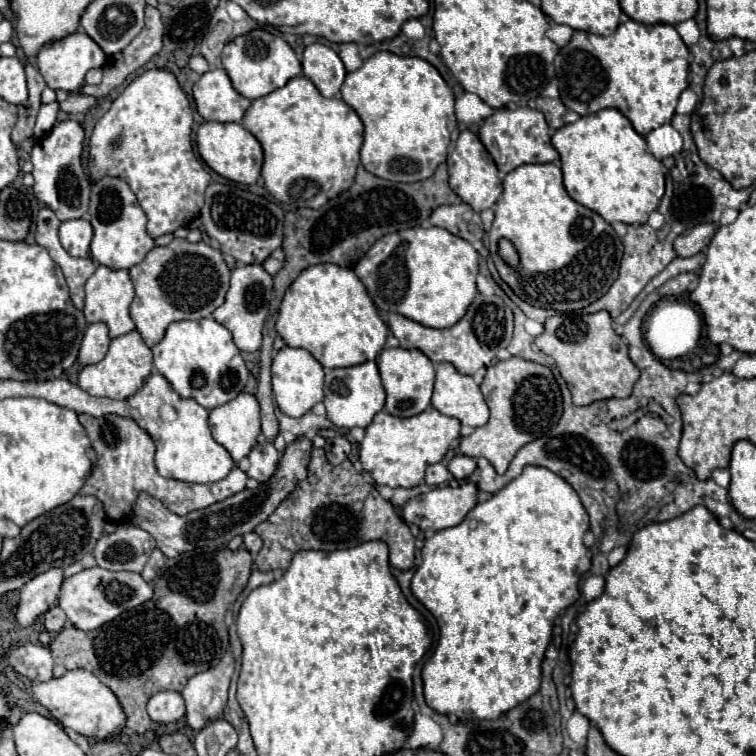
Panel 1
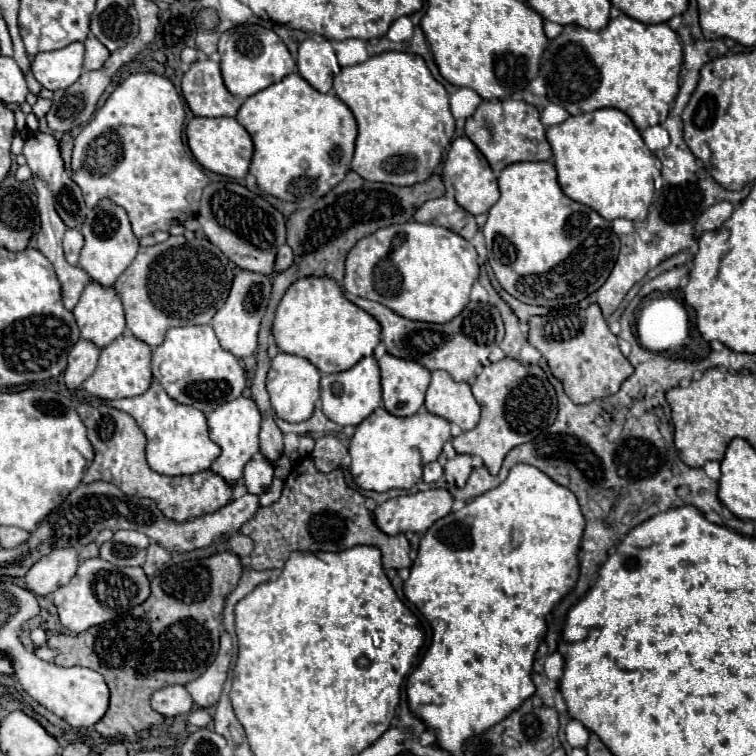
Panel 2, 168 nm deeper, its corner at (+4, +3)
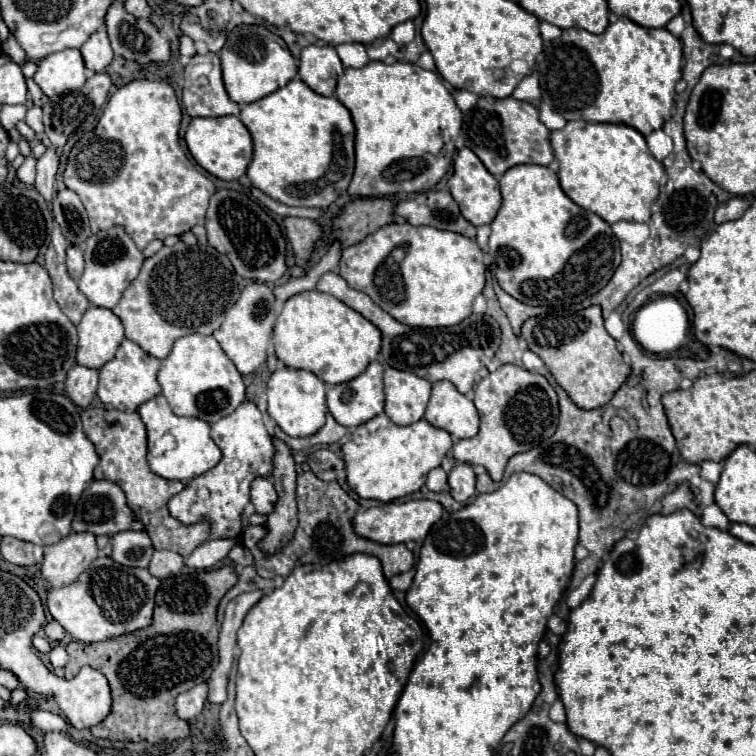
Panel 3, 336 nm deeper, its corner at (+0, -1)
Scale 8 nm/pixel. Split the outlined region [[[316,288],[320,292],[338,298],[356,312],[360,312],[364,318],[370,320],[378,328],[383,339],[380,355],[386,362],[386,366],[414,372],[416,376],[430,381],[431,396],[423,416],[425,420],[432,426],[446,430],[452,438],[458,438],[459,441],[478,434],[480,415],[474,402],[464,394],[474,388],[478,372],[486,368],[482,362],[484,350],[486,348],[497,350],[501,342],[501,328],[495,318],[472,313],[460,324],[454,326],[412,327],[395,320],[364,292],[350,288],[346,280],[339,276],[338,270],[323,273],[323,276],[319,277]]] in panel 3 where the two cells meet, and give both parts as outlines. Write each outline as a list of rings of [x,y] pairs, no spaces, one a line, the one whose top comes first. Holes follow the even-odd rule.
[[[338,270],[323,273],[323,276],[319,277],[316,288],[320,292],[338,298],[356,312],[360,312],[378,328],[383,339],[380,355],[386,362],[386,366],[414,372],[416,376],[425,378],[430,383],[449,380],[461,394],[466,394],[474,388],[478,372],[486,368],[482,362],[484,350],[486,348],[497,350],[501,342],[501,328],[498,321],[484,314],[472,313],[460,324],[443,328],[419,328],[402,324],[375,304],[370,296],[350,288],[346,280],[339,276]]]
[[[449,380],[431,383],[430,401],[423,417],[459,441],[472,438],[479,431],[480,415],[476,405]]]

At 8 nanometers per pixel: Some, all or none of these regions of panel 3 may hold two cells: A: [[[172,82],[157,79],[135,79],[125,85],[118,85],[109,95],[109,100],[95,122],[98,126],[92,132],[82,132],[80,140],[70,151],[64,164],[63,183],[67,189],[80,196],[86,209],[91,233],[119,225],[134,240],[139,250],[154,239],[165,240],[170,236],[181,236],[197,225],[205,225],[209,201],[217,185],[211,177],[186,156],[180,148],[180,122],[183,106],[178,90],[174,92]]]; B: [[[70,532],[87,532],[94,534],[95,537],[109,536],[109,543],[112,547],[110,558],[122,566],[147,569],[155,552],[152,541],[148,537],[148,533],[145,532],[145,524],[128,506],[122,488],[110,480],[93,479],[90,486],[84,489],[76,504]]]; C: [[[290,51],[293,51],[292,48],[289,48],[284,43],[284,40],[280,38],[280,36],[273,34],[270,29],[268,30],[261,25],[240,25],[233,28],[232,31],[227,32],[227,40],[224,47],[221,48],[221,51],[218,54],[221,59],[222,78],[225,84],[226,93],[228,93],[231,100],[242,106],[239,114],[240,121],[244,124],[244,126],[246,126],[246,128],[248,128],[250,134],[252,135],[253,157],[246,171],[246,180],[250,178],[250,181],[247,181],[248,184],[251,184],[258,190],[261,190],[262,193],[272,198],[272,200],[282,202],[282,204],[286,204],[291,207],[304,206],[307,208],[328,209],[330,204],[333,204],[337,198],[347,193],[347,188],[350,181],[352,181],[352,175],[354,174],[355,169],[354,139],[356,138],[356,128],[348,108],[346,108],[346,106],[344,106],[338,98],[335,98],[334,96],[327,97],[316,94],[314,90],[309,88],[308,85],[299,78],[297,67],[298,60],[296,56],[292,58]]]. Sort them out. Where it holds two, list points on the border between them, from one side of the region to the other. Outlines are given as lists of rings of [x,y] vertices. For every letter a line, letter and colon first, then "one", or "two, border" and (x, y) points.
A: one
B: two, border (144, 531), (127, 529), (119, 531), (110, 538)
C: two, border (297, 76), (294, 76), (268, 95), (242, 106)

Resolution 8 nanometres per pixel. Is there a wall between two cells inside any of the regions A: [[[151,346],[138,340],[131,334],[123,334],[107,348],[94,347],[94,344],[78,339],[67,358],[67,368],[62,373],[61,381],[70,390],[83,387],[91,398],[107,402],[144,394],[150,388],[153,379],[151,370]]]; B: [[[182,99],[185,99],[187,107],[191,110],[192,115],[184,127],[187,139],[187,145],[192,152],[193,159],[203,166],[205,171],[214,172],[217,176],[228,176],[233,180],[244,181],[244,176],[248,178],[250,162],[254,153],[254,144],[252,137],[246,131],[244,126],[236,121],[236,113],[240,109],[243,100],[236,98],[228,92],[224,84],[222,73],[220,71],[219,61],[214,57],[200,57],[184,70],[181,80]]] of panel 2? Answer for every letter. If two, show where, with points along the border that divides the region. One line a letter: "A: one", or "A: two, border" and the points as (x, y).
A: two, border (100, 350), (95, 370), (82, 383), (83, 386)
B: two, border (194, 117), (215, 117), (235, 117)

